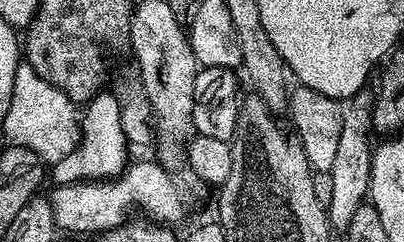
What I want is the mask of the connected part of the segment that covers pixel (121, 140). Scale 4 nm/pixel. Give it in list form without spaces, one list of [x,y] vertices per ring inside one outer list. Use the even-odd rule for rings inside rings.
[[[100,90],[85,105],[80,116],[80,135],[78,145],[68,158],[60,158],[52,166],[52,180],[55,185],[72,184],[75,180],[105,182],[125,172],[128,167],[126,160],[128,141],[124,134],[124,126],[120,126],[120,100],[106,90]]]

